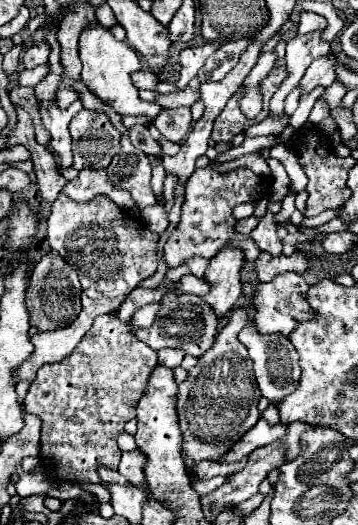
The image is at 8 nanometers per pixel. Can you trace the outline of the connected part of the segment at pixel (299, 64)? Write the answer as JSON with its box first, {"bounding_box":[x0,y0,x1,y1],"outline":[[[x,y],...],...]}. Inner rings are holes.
{"bounding_box":[269,30,331,116],"outline":[[[315,30],[315,32],[309,32],[305,36],[295,36],[293,40],[287,42],[285,64],[287,64],[287,70],[289,70],[289,78],[283,82],[283,86],[271,98],[271,108],[269,108],[271,116],[283,114],[283,100],[293,88],[299,86],[299,80],[303,78],[307,66],[315,58],[331,54],[331,44],[325,42],[321,38],[321,34],[323,34],[321,30]]]}

